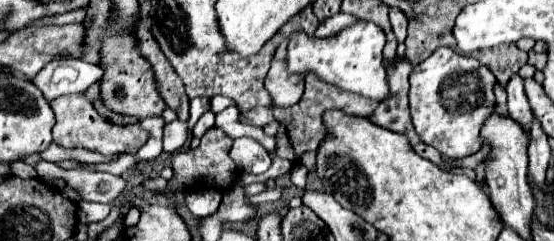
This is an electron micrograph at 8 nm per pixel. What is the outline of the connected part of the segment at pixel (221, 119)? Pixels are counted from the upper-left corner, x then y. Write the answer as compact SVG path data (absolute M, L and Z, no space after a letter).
M230 105L224 111L216 113L216 127L220 127L232 139L236 139L236 137L252 137L252 139L256 139L258 143L261 143L269 153L274 154L275 152L275 137L266 135L260 127L240 123L238 109L234 105Z

